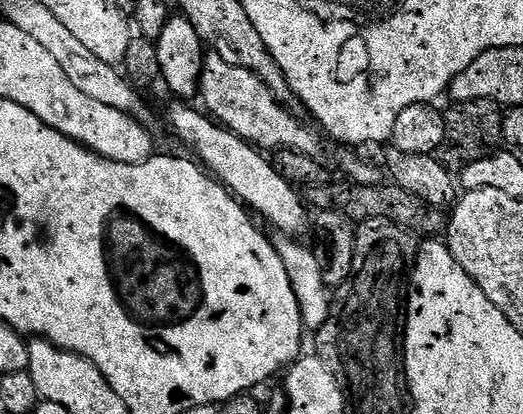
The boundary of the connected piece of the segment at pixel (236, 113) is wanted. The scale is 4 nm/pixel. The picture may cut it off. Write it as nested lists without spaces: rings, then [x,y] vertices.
[[[209,53],[205,56],[205,63],[201,69],[199,99],[200,102],[205,102],[204,110],[216,122],[262,152],[270,153],[269,151],[276,152],[280,149],[303,153],[312,159],[322,154],[320,141],[289,112],[290,108],[286,104],[275,99],[271,89],[255,72],[227,65],[217,54]]]

